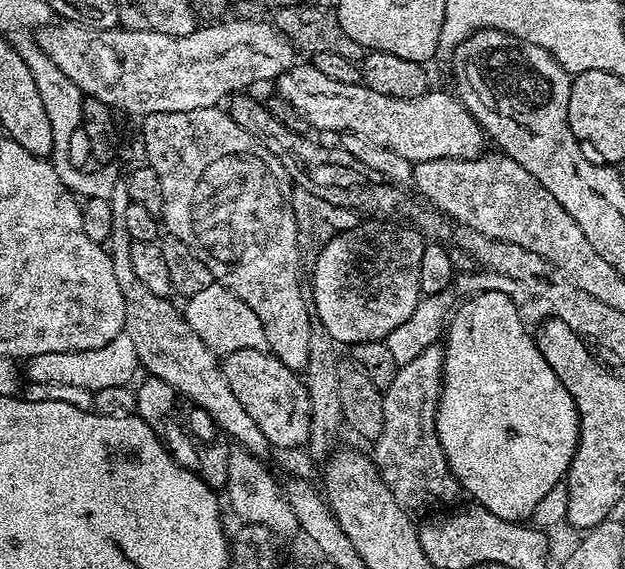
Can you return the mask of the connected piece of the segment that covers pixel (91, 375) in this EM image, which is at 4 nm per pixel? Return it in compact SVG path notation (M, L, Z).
M124 331L116 335L112 343L104 343L104 347L88 351L48 351L48 355L32 355L24 361L24 377L29 383L82 387L90 393L104 387L130 385L135 380L134 372L139 372L139 369L136 347L132 347L132 339L128 339Z

